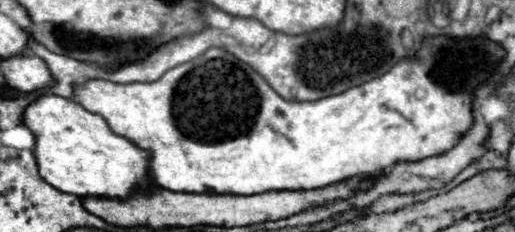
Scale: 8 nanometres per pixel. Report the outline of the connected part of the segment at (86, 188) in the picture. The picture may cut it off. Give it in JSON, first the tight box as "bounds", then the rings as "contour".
{"bounds":[22,94,150,198],"contour":[[[42,94],[26,106],[22,124],[36,138],[36,162],[40,176],[66,194],[104,194],[104,198],[128,198],[128,190],[150,188],[150,154],[130,140],[116,136],[104,118],[84,110],[72,98]]]}

